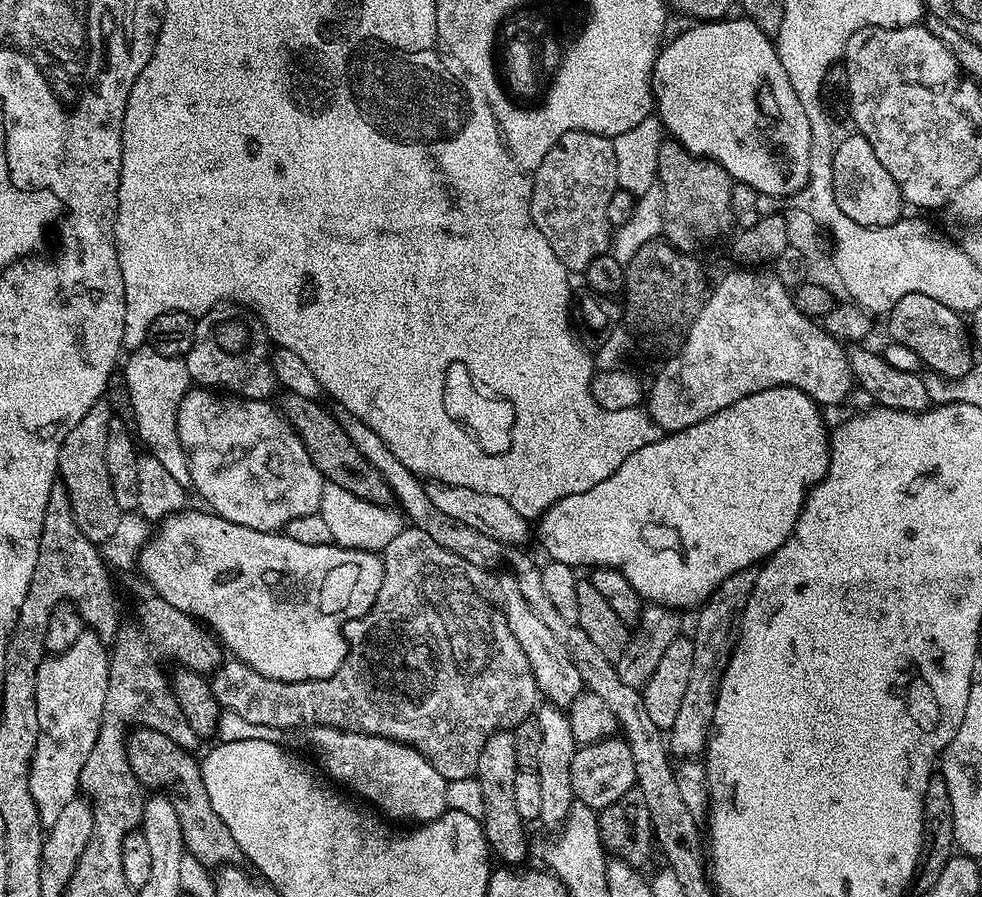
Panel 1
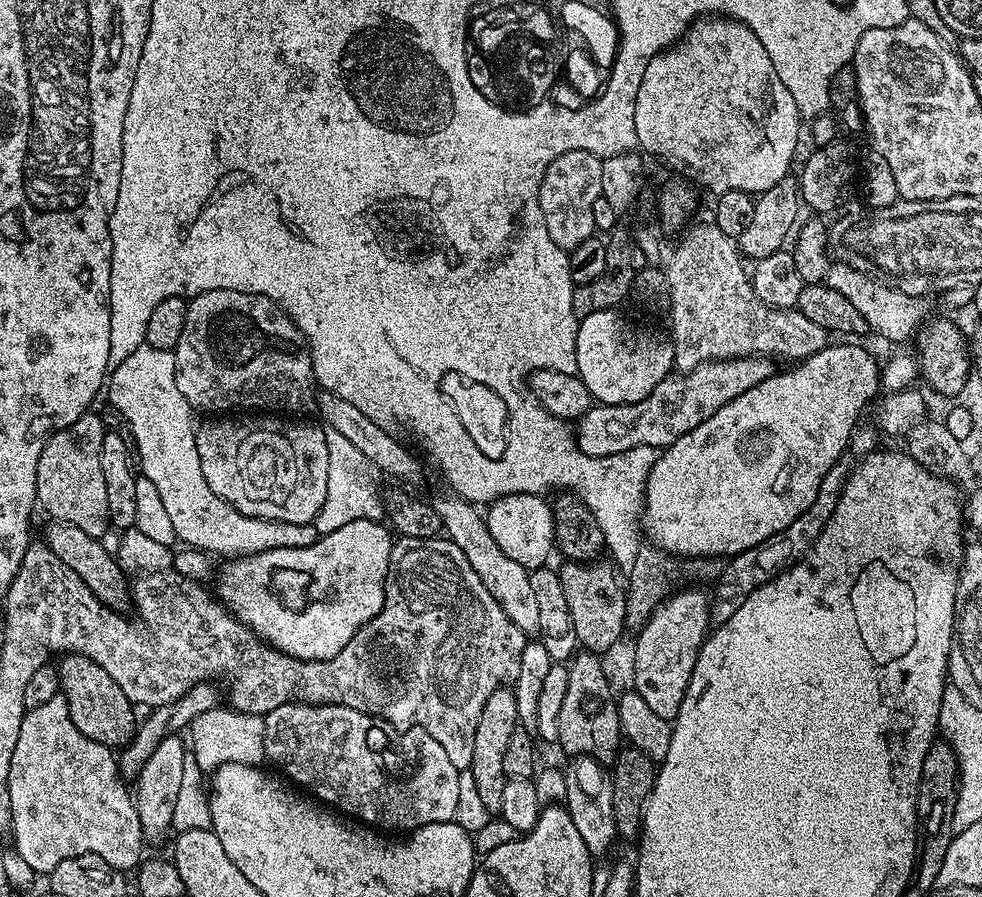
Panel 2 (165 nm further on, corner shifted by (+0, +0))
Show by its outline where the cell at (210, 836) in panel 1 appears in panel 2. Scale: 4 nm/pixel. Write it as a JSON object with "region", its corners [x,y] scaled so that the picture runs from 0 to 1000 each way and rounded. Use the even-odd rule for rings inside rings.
{"region":[[[65,729],[60,732],[61,736],[61,767],[67,787],[71,792],[71,805],[88,818],[88,823],[96,823],[101,829],[106,829],[109,834],[115,836],[133,825],[141,810],[141,798],[137,798],[136,787],[124,774],[120,766],[120,760],[87,731],[76,729]]]}

